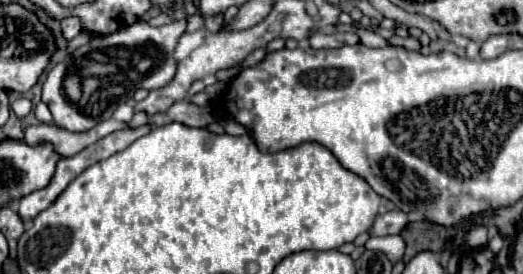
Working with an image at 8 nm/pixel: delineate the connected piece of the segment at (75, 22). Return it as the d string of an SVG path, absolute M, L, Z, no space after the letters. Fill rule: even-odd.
M67 17L61 21L61 27L63 27L63 35L67 39L73 39L81 31L81 19L79 17Z

